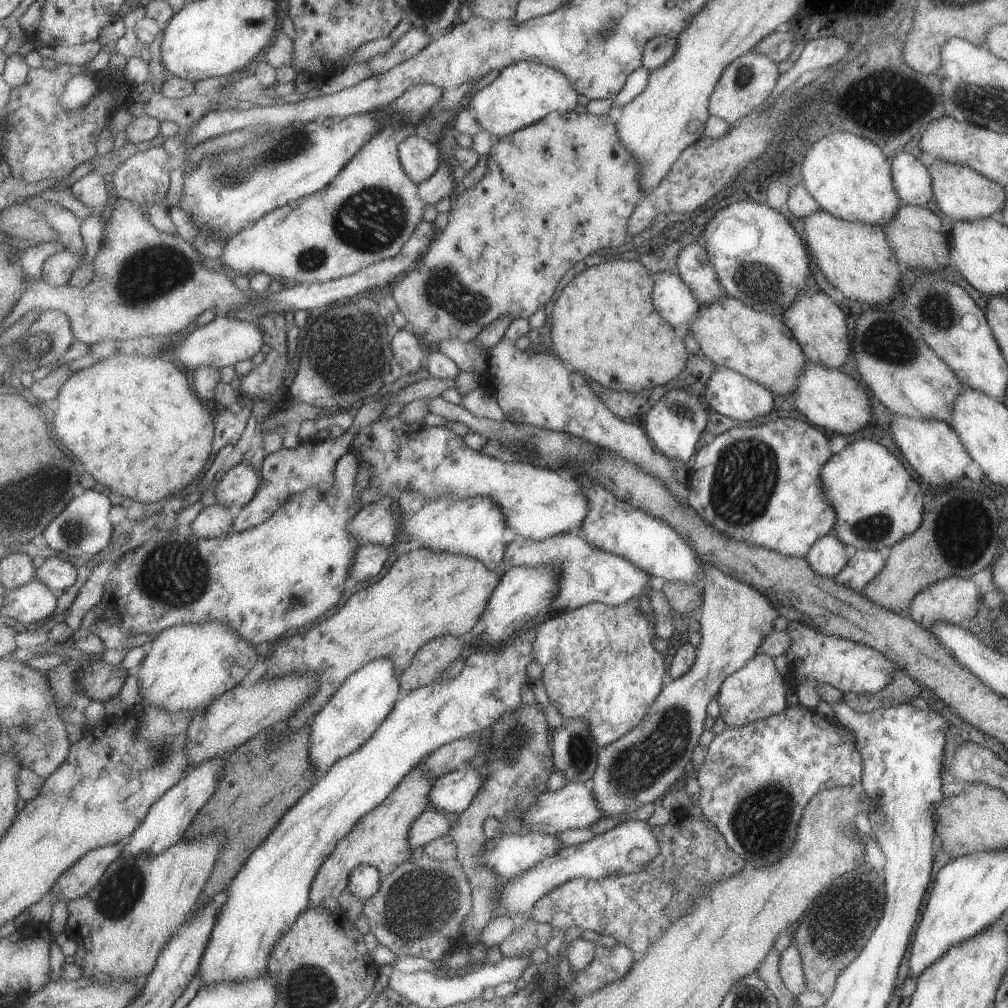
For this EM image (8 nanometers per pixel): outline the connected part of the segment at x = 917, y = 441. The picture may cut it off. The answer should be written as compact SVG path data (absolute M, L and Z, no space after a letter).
M893 415L891 434L893 434L893 440L899 446L903 458L921 478L921 482L927 486L941 486L941 484L947 486L951 482L965 478L963 468L973 462L957 433L946 422Z

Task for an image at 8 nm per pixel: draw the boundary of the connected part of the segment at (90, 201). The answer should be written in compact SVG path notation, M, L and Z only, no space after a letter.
M93 170L81 177L70 189L83 204L92 209L105 207L110 199L108 179Z

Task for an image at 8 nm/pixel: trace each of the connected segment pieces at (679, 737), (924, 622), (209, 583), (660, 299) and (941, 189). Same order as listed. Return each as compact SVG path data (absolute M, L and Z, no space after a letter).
M703 565L702 569L704 573L700 589L702 592L701 616L698 620L700 641L696 647L696 658L692 667L683 676L661 687L656 699L648 708L647 714L636 727L611 744L599 748L595 774L588 782L592 795L596 799L596 807L602 814L599 819L627 816L629 812L637 810L641 804L654 805L659 798L669 792L673 782L675 783L680 776L688 772L693 749L705 728L703 726L703 720L707 716L705 706L711 702L712 698L715 698L723 679L745 666L745 663L756 654L756 648L761 640L773 631L771 621L778 614L764 595L752 586L723 574L713 565Z
M947 577L936 583L931 583L929 587L921 589L910 602L906 615L918 624L921 628L927 629L929 623L943 621L952 625L961 624L965 618L975 616L975 606L977 606L981 596L979 590L971 579L961 577Z
M350 450L345 456L339 459L338 467L336 470L335 488L331 493L327 495L321 495L317 489L309 489L300 495L292 496L288 503L285 503L269 520L266 520L263 524L256 526L252 529L244 530L243 532L233 532L224 538L204 539L199 538L193 533L193 538L183 538L179 540L179 546L177 546L177 540L175 538L163 538L158 537L145 545L140 545L133 550L132 554L126 556L114 569L111 570L107 579L107 590L105 590L104 603L111 604L109 608L115 612L115 614L100 614L99 618L91 618L88 620L88 627L93 632L97 632L96 625L98 622L107 621L111 622L113 618L113 624L126 630L131 635L157 635L161 632L167 631L175 625L188 625L203 624L211 621L221 621L236 631L247 642L261 644L261 642L270 642L273 645L277 643L281 638L287 637L296 630L302 631L301 628L310 628L311 624L323 616L327 610L334 609L335 606L341 604L339 598L341 598L341 592L344 589L344 582L350 576L350 570L354 561L356 550L361 547L359 543L348 532L347 523L353 515L356 515L362 508L363 503L360 502L358 495L355 493L355 478L357 478L358 465L360 464L358 456Z
M659 273L652 278L655 312L677 332L689 332L688 324L698 315L700 307L689 287L673 273Z
M935 161L928 166L932 193L937 207L943 214L956 221L972 221L997 217L1004 207L1006 194L998 182L986 179L966 166L945 161Z

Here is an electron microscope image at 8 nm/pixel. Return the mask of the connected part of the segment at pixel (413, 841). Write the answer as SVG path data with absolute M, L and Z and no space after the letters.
M429 807L413 822L409 833L410 847L413 850L417 850L419 846L423 848L435 839L450 834L452 823L449 824L444 814Z

